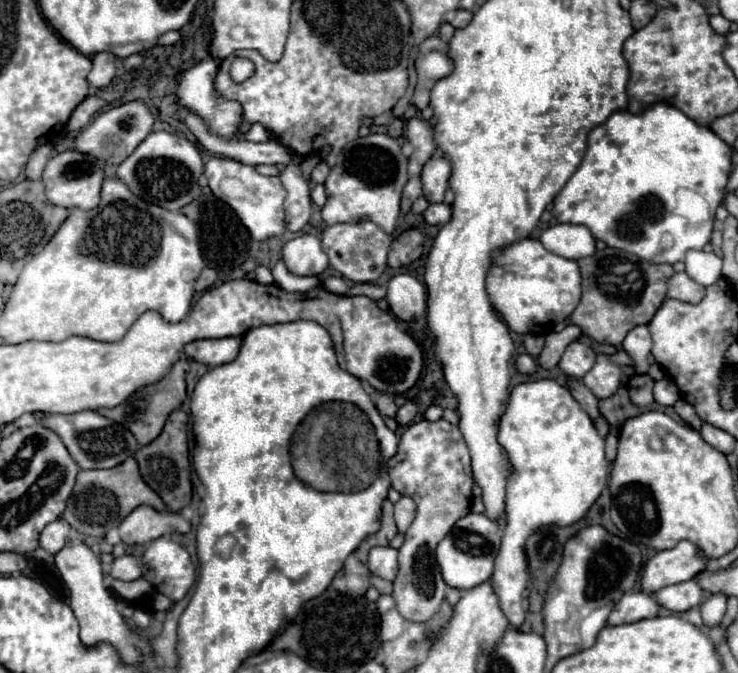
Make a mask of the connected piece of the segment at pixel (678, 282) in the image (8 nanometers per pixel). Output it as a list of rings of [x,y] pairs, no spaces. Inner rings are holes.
[[[674,273],[668,279],[668,297],[684,303],[698,303],[704,297],[704,287],[692,281],[686,273]]]

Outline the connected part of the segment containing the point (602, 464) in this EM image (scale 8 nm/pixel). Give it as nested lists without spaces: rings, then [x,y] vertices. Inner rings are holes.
[[[552,379],[520,383],[510,391],[500,417],[498,443],[502,445],[510,467],[506,479],[508,523],[490,583],[510,627],[518,631],[524,623],[522,593],[528,583],[524,553],[526,537],[542,525],[556,523],[566,527],[582,519],[606,487],[608,461],[604,459],[604,439],[598,435],[592,419],[572,393]]]

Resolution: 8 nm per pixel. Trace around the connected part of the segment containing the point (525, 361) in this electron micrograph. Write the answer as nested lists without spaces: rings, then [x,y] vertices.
[[[522,353],[522,355],[516,357],[516,369],[524,375],[530,375],[530,373],[536,371],[536,359],[530,357],[528,353]]]

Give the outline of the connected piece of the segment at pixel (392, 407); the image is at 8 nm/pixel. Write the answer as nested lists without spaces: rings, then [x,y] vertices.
[[[382,393],[382,401],[378,401],[376,407],[382,415],[388,415],[388,417],[394,417],[398,411],[398,405],[394,403],[394,399],[390,395],[384,395],[384,393]]]

